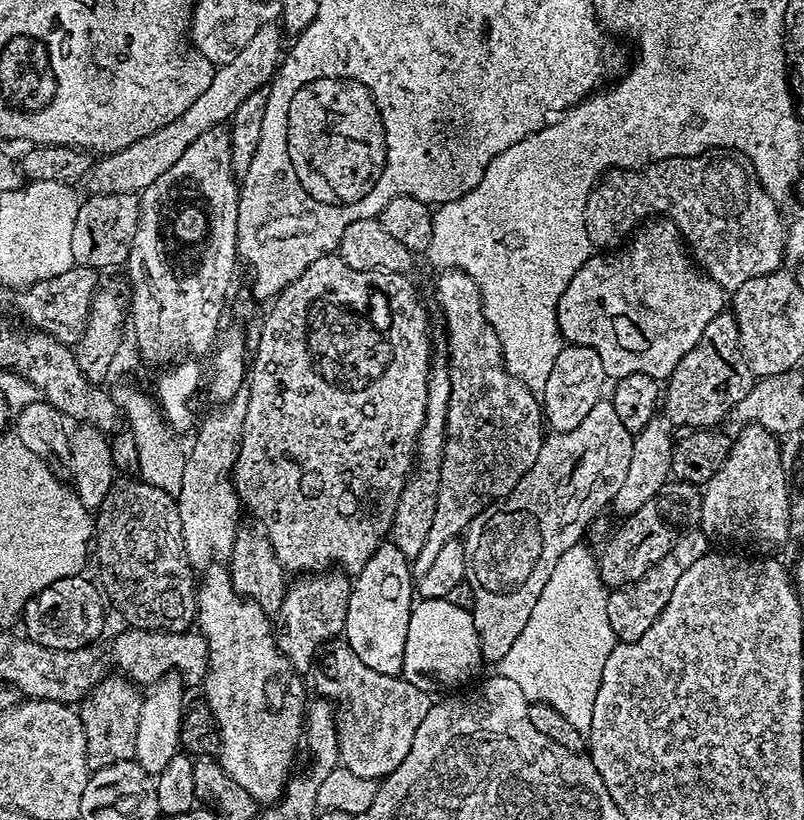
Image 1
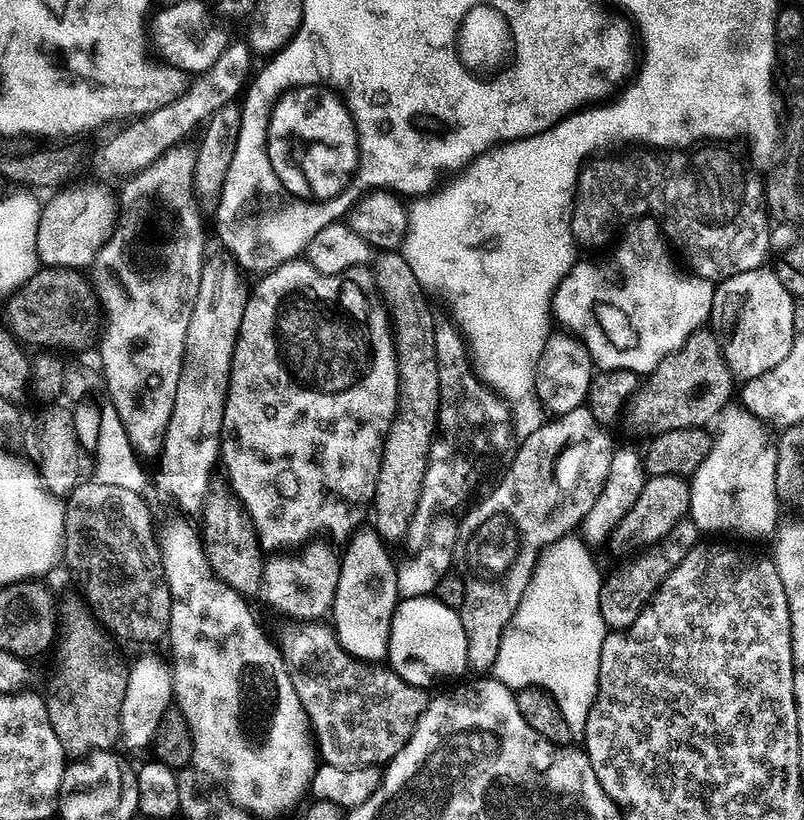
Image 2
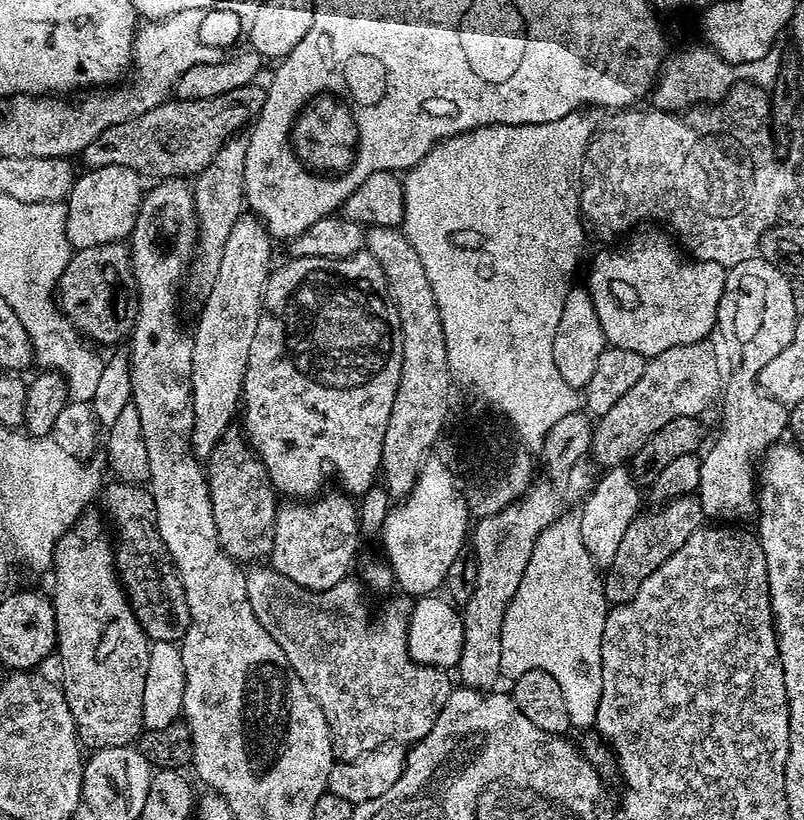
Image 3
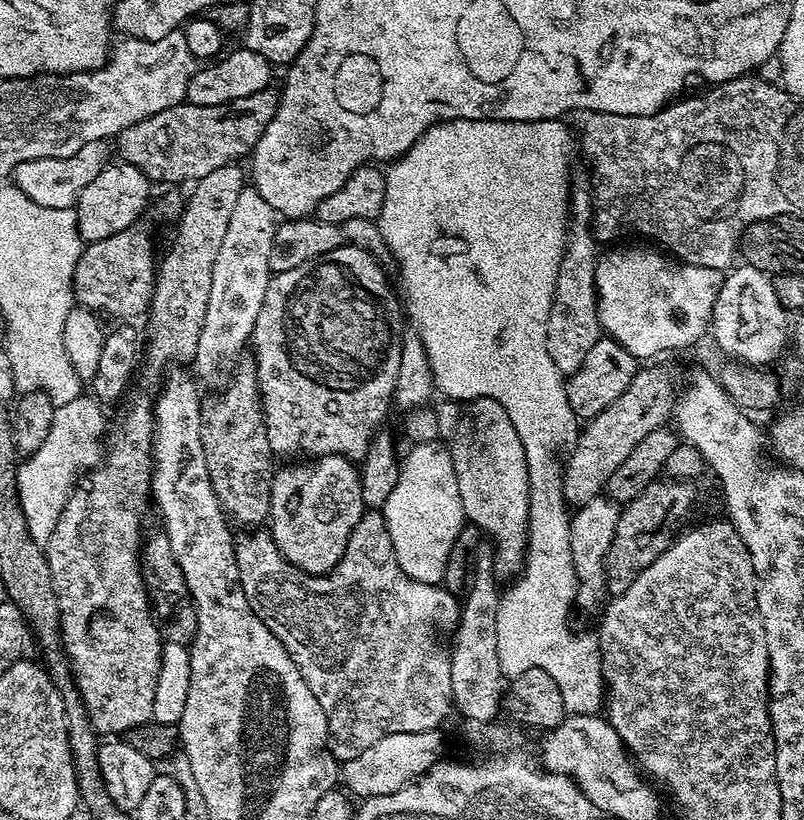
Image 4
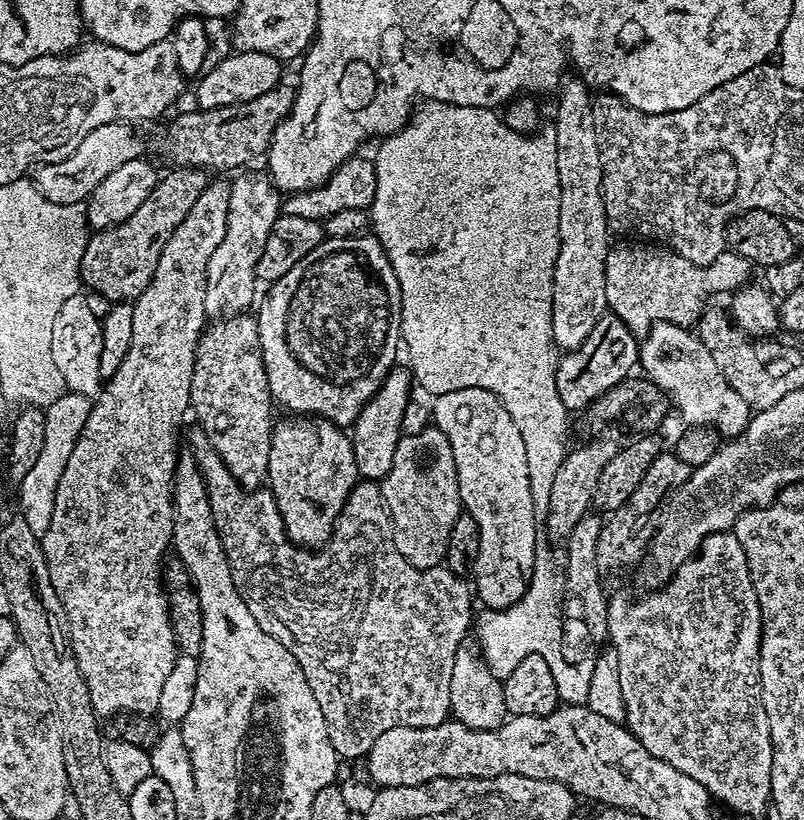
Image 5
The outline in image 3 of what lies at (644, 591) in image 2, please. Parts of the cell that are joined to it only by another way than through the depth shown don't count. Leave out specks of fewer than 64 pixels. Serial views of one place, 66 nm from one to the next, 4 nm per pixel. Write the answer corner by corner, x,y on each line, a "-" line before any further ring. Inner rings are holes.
684,495
669,500
659,510
661,512
648,512
637,515
635,520
626,526
626,534
622,534
622,542
618,546
618,554
614,554
612,567
607,569
602,580
602,595
609,605
615,606
630,602
634,594
638,594
638,586
694,534
705,523
706,517
695,495

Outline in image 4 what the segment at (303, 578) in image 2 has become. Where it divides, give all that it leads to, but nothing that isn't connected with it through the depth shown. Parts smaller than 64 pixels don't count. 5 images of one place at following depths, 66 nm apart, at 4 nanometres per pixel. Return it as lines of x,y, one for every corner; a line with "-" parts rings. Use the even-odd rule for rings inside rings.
317,456
311,462
288,462
285,468
277,467
272,474
270,494
270,531
278,550
298,570
312,576
331,572
342,558
354,526
364,517
366,507
362,498
360,469
344,456

